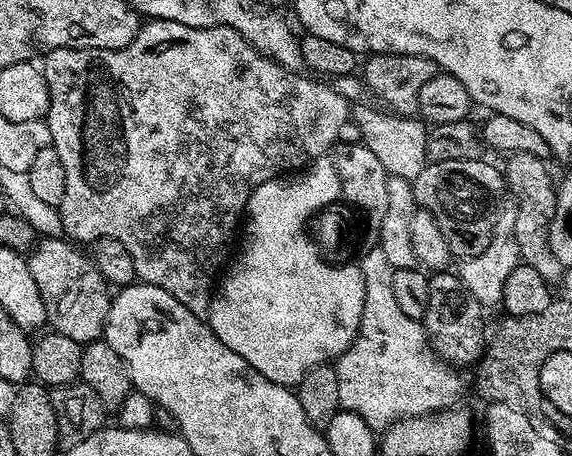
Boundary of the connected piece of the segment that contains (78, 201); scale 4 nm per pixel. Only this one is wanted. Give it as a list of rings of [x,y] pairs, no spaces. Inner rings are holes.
[[[151,19],[125,47],[54,49],[42,58],[41,68],[49,87],[49,111],[45,120],[51,132],[51,145],[57,155],[61,155],[61,167],[65,167],[65,195],[57,206],[64,234],[79,243],[90,243],[102,237],[117,239],[117,243],[129,251],[135,276],[140,282],[169,291],[173,299],[201,318],[206,318],[211,308],[213,286],[217,281],[215,272],[224,263],[231,240],[237,237],[233,231],[240,228],[251,192],[261,187],[261,183],[298,171],[315,158],[324,156],[340,140],[339,132],[346,127],[347,121],[349,125],[349,103],[333,87],[317,79],[309,81],[299,77],[303,75],[298,72],[281,68],[273,58],[258,53],[236,29],[230,29],[228,25],[198,29],[185,27],[185,23]]]

